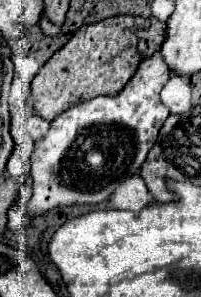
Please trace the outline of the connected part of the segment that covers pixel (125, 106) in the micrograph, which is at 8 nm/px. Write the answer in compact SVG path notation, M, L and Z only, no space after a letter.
M157 54L143 58L133 78L117 96L97 96L63 110L49 122L47 136L35 142L30 157L32 196L27 204L30 217L55 206L97 204L133 176L153 148L169 110L161 102L161 88L169 80L169 66Z

